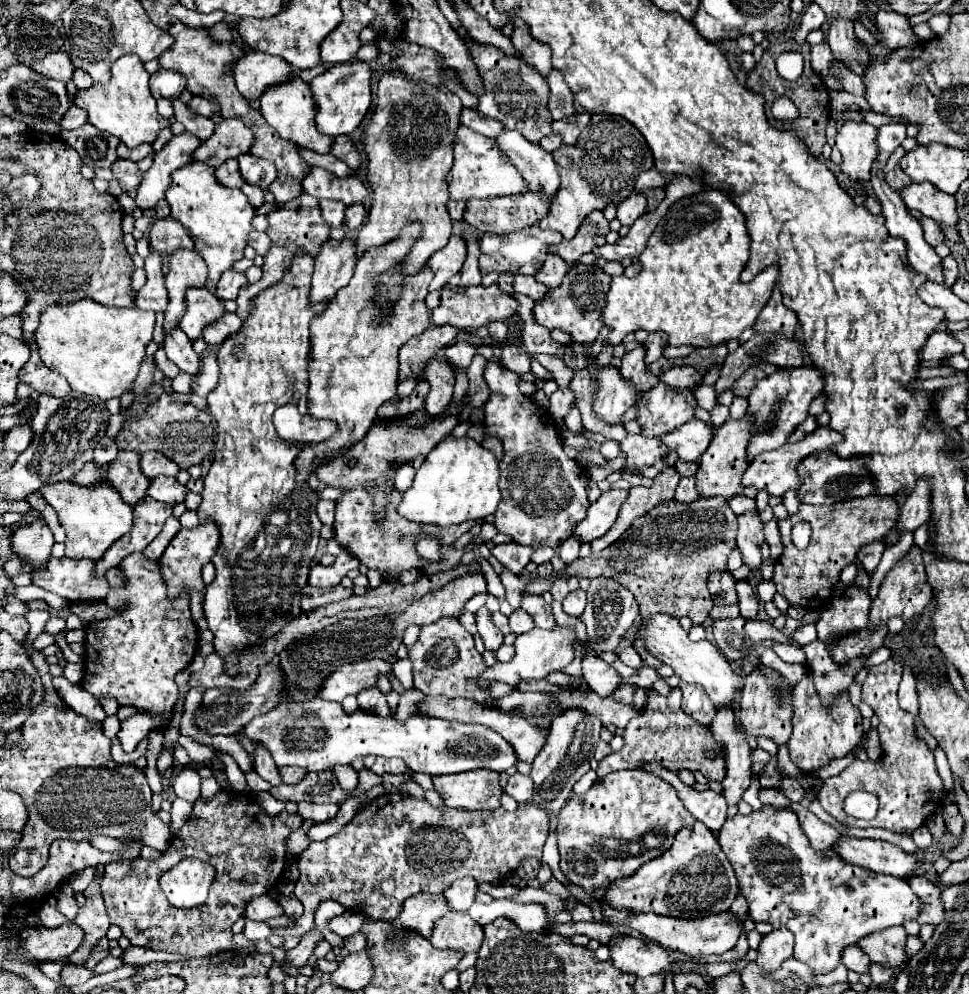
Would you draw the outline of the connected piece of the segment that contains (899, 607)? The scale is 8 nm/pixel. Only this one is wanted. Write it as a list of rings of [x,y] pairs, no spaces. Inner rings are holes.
[[[913,545],[909,549],[909,553],[903,557],[903,561],[895,563],[895,567],[887,573],[885,581],[881,583],[879,595],[871,603],[871,613],[869,613],[871,627],[877,627],[879,621],[887,621],[891,617],[901,617],[905,621],[915,619],[915,617],[919,617],[923,613],[923,609],[929,605],[931,599],[933,599],[933,591],[931,591],[931,587],[925,581],[921,549],[917,545]]]

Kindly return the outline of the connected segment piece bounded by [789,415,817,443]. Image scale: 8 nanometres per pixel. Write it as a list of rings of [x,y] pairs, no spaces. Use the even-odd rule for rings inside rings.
[[[809,415],[801,425],[797,425],[797,429],[789,435],[789,441],[791,443],[795,443],[795,441],[799,441],[801,437],[805,437],[805,435],[809,435],[809,433],[813,433],[813,429],[817,429],[817,419],[813,417],[813,415]]]

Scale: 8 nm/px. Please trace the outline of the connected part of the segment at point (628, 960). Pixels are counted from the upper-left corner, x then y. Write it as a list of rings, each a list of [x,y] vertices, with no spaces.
[[[617,935],[611,937],[605,945],[611,951],[611,963],[617,969],[637,977],[647,977],[661,971],[675,975],[679,969],[677,959],[667,955],[667,951],[653,941],[643,941],[631,935]]]

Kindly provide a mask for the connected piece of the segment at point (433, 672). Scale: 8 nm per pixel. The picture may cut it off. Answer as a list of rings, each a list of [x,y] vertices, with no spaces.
[[[443,617],[433,625],[421,627],[419,641],[409,649],[409,659],[413,663],[413,687],[425,695],[445,695],[451,699],[465,697],[483,703],[485,697],[503,697],[511,693],[509,685],[493,685],[489,693],[477,689],[477,677],[487,669],[487,665],[477,653],[471,633],[467,633],[453,617]]]

